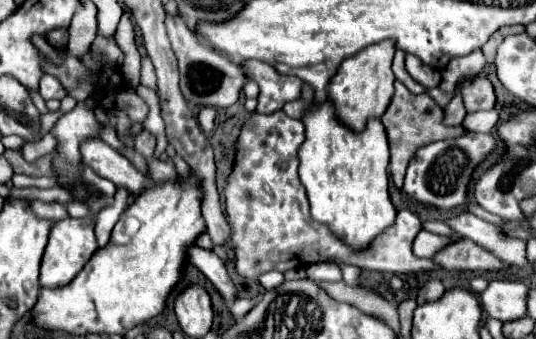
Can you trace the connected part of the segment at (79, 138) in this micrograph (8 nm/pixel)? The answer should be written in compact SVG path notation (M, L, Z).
M78 103L70 113L66 113L64 117L58 119L58 123L50 129L50 133L56 137L56 157L52 159L52 169L58 177L58 185L68 189L76 201L84 201L90 209L90 215L96 215L98 211L102 211L104 207L108 207L108 199L98 193L94 187L86 187L84 179L82 179L82 161L80 161L80 143L88 137L96 137L98 135L98 129L100 129L100 123L96 121L94 117L94 111L86 107L86 103Z

